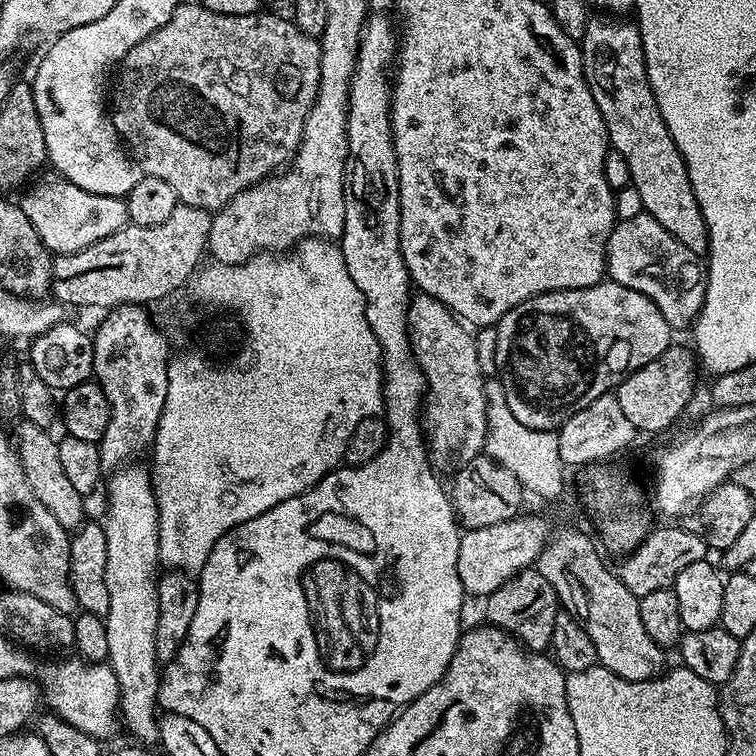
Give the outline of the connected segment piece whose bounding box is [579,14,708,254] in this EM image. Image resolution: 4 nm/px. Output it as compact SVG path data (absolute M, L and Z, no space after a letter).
M596 14L589 19L584 38L579 41L584 59L584 80L590 86L590 94L594 94L594 102L598 102L598 110L606 122L611 151L622 154L622 158L626 158L626 166L630 166L631 187L636 188L639 207L654 217L658 226L666 226L666 230L670 230L670 234L674 234L674 238L682 242L686 250L697 254L707 253L708 227L704 224L698 198L694 198L686 162L658 110L658 102L646 74L639 27L632 22L627 24L624 20L627 19L611 18L606 14Z

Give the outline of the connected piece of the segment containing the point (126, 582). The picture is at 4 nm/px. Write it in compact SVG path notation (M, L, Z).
M136 466L121 467L119 471L113 475L117 476L108 484L108 520L106 519L106 523L104 524L104 533L106 534L106 554L108 555L108 561L106 562L106 590L110 594L110 610L104 620L106 641L109 642L109 654L106 664L112 668L114 674L117 676L118 686L120 687L120 703L118 712L122 717L122 724L125 724L125 726L128 727L138 739L140 739L137 741L148 742L144 740L155 741L157 739L158 701L160 698L160 678L162 675L162 668L156 659L156 651L154 650L154 634L158 630L158 614L160 613L160 607L158 606L158 590L156 589L158 573L162 568L160 562L160 547L158 546L160 515L158 514L158 506L156 505L156 496L152 492L152 477L149 469L147 467L132 467Z

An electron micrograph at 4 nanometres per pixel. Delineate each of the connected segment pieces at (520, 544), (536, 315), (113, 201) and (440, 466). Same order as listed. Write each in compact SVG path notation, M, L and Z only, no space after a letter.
M521 514L514 520L498 522L495 526L469 528L460 537L456 573L469 597L486 598L498 586L514 578L522 570L533 567L539 561L548 542L550 527L536 516Z
M611 278L589 288L538 294L518 306L514 306L514 310L507 312L495 327L497 330L495 371L504 387L506 406L510 406L514 418L518 418L518 422L522 422L522 426L530 426L539 432L556 432L579 408L590 406L590 402L594 402L594 398L609 395L626 377L634 374L634 370L646 366L646 362L654 362L654 358L658 358L658 354L662 354L670 347L673 343L672 336L674 336L673 328L668 325L666 318L662 318L662 310L658 310L658 306L654 306L654 302L650 298L646 298L646 294L638 294L638 290L630 290L626 286L615 284Z
M51 175L45 180L37 179L27 189L29 192L25 194L24 200L19 201L20 209L26 214L26 218L30 218L30 224L38 230L38 236L49 252L77 252L122 230L129 223L128 211L121 197L90 194L90 190L74 186L74 182L64 176Z
M417 291L408 301L408 337L416 364L422 370L426 391L422 405L422 431L428 446L428 459L437 473L454 474L485 451L488 439L488 407L484 382L486 377L479 369L478 350L473 333L458 319L455 312L436 296Z

